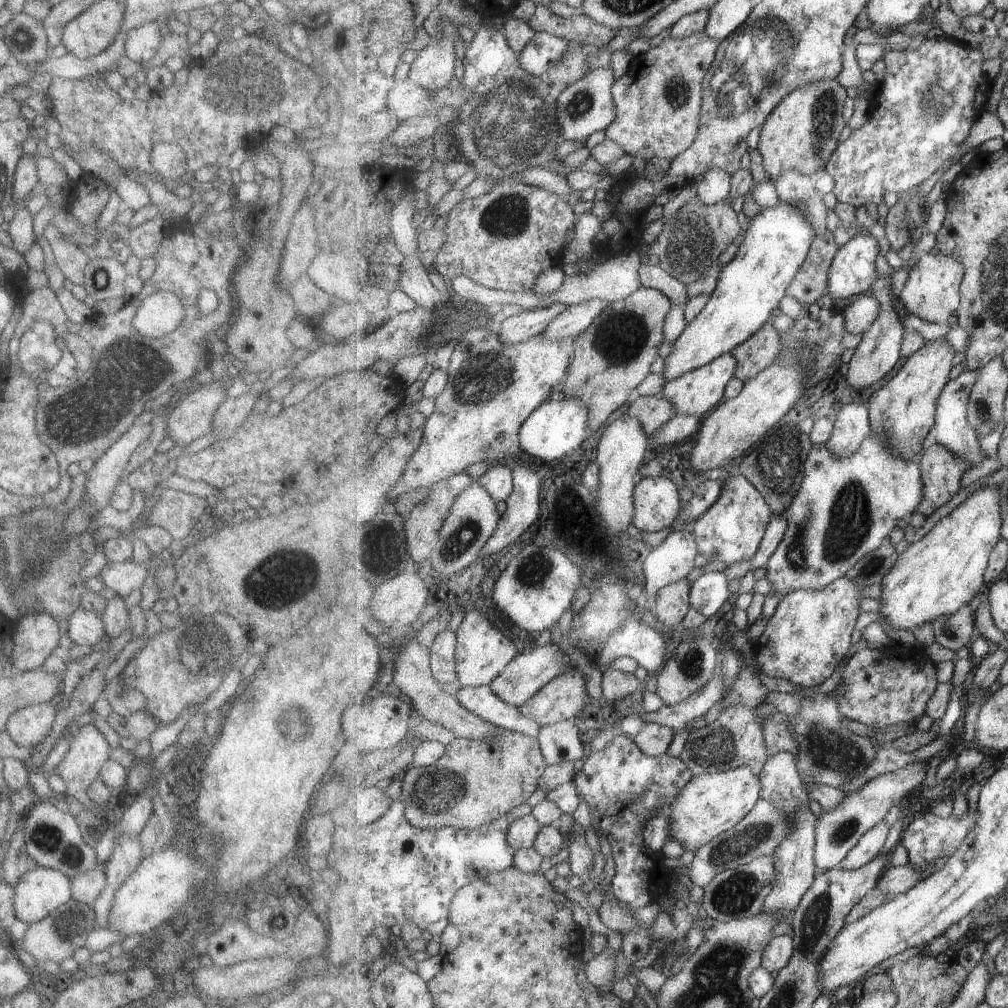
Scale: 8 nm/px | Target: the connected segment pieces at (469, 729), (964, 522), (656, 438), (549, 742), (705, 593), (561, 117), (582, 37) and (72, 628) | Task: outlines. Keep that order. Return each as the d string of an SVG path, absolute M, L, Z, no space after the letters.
M409 640L401 644L401 652L398 657L397 674L394 678L394 686L397 686L418 714L425 720L441 725L455 734L456 738L475 739L476 741L493 741L500 736L500 727L483 720L478 714L467 710L456 695L451 695L443 690L441 683L434 677L431 671L432 660L429 649Z
M989 485L974 492L951 514L943 517L922 539L911 543L903 551L895 566L884 576L880 600L880 616L884 617L892 628L914 631L921 625L933 623L939 617L952 617L963 605L974 604L976 596L985 584L985 573L989 566L993 547L1002 539L1001 508L999 508L999 486Z
M677 413L667 424L657 429L654 435L649 435L648 448L669 448L673 444L681 444L689 440L695 432L700 430L703 420L698 416Z
M573 718L554 723L550 727L541 727L539 741L541 752L549 765L584 760L585 748L581 742L581 732Z
M711 571L701 574L692 583L690 605L707 618L711 618L721 610L729 596L729 578L722 571Z
M597 65L581 80L556 92L558 102L558 123L562 140L585 142L591 134L609 129L616 121L616 102L612 95L612 86L616 84L613 68Z
M545 5L537 7L534 17L528 23L536 32L548 32L553 36L593 49L605 47L618 33L617 29L595 22L582 13L577 13L571 18L557 16Z
M79 608L66 618L66 632L73 644L92 648L106 636L100 616L96 612Z

